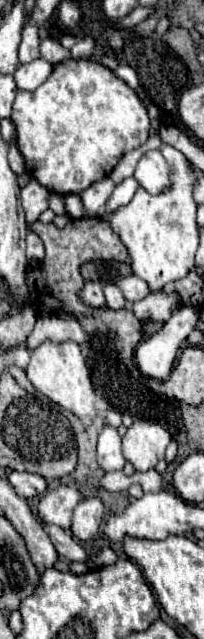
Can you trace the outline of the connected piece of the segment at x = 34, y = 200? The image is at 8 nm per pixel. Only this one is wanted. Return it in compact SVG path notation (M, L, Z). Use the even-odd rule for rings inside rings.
M30 179L30 183L21 189L20 197L22 197L22 207L28 223L34 223L40 217L40 213L48 209L48 203L46 203L48 189L42 187L36 179Z

